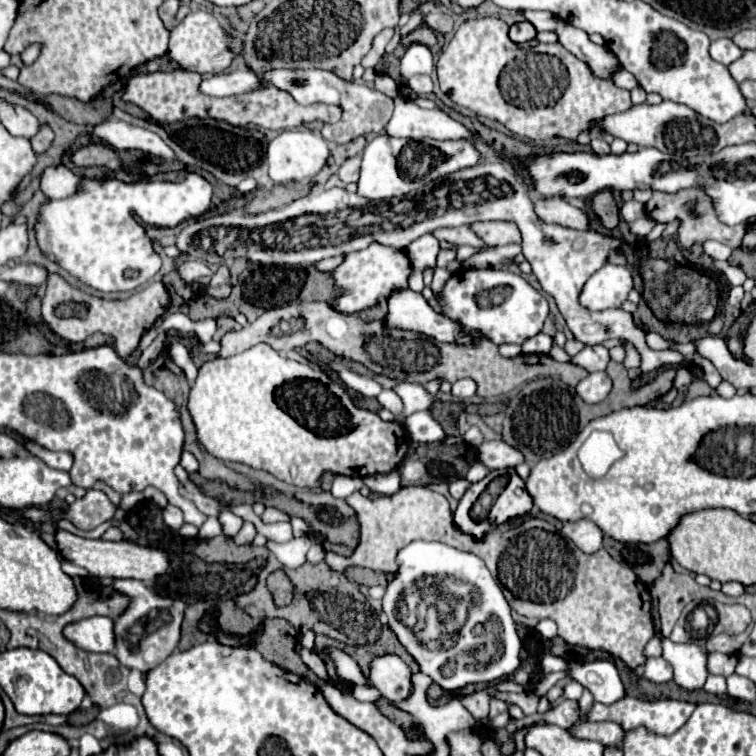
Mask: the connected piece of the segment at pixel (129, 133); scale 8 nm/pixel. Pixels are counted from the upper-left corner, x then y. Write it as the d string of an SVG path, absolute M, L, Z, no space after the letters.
M108 118L100 124L92 126L92 134L96 134L104 144L108 144L114 150L142 150L146 154L172 160L172 150L150 130L138 128L134 124L128 124L124 120Z

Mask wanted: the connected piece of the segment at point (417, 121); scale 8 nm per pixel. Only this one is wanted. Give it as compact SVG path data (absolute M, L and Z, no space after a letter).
M396 96L394 100L394 114L390 122L386 124L386 134L394 138L410 138L410 140L422 140L422 138L434 138L434 140L456 140L460 136L472 136L476 140L476 148L480 152L488 154L490 146L484 144L478 136L468 132L460 122L450 118L440 108L424 110L416 106L412 100L406 100L402 96Z

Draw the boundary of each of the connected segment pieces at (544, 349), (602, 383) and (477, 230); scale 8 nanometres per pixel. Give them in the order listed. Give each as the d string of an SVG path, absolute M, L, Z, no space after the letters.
M542 332L524 340L524 344L522 344L524 354L548 354L550 348L552 348L552 338Z
M592 372L584 380L580 380L580 384L576 386L576 392L584 402L598 404L608 396L610 388L612 388L612 382L606 372Z
M474 222L470 230L484 240L486 246L506 246L510 242L520 244L520 232L512 222Z

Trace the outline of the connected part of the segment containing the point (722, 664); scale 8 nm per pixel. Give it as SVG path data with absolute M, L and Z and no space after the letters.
M708 652L706 654L706 668L708 668L708 674L730 676L736 668L736 656L722 654L722 652Z

